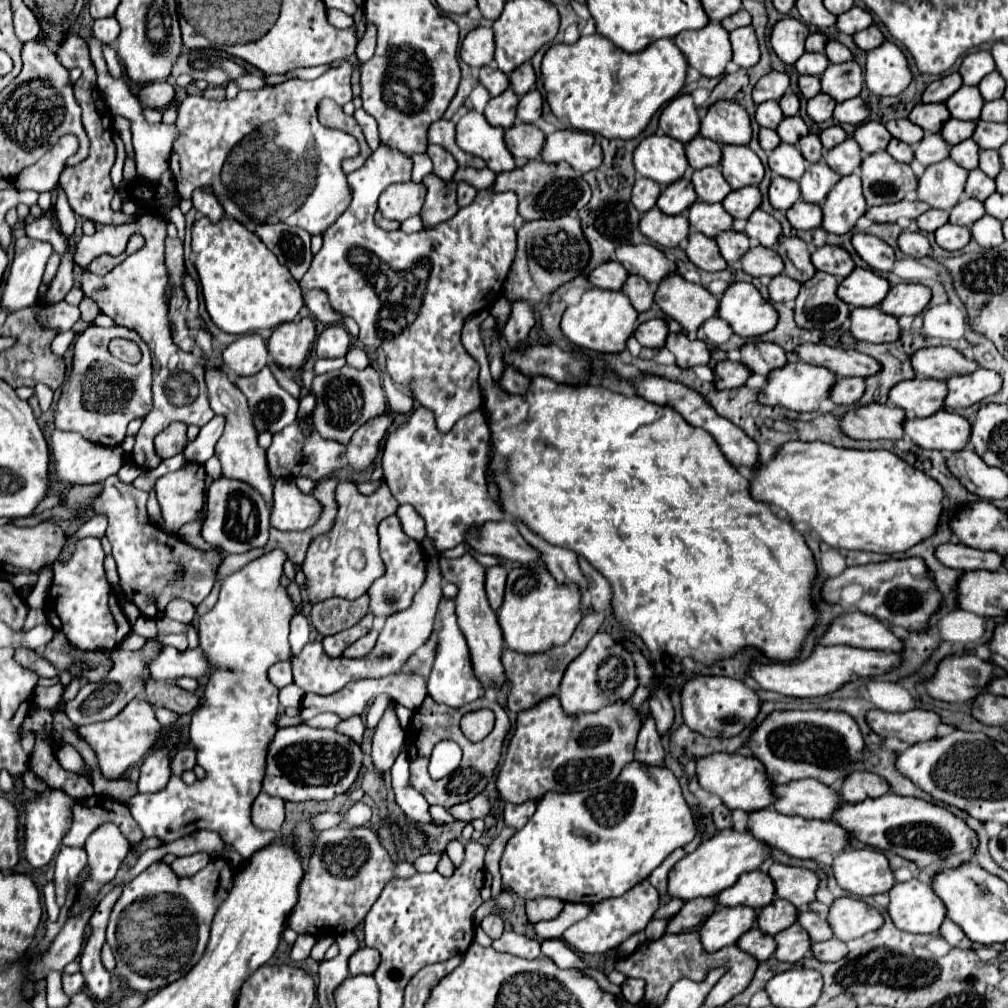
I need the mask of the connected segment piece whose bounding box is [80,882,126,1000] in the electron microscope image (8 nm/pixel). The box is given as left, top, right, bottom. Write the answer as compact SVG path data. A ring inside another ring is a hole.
M124 882L114 886L98 904L92 920L90 920L90 926L92 926L92 932L86 940L86 946L82 950L82 956L80 956L80 966L82 966L82 976L86 980L86 986L88 986L88 992L98 998L98 1000L104 1000L110 996L110 990L112 990L112 974L102 966L100 962L100 948L102 944L106 942L106 926L108 926L108 920L110 920L110 912L116 904L116 900L120 898L122 890L124 890Z

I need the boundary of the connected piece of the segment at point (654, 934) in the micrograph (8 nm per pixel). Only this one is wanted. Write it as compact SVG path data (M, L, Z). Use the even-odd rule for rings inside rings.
M654 920L654 922L650 922L648 926L646 926L646 939L647 940L656 940L656 938L660 938L662 934L664 934L664 926L666 926L666 920Z

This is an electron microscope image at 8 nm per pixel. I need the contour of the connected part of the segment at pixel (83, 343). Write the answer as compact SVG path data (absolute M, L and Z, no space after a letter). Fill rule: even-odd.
M90 326L78 334L74 342L72 372L62 386L62 396L54 410L54 422L60 430L72 430L82 434L86 440L102 446L118 446L126 436L128 422L144 418L152 410L152 366L150 350L144 340L128 328L112 326L98 328ZM112 338L130 338L142 350L142 360L138 364L124 364L108 352L108 342Z

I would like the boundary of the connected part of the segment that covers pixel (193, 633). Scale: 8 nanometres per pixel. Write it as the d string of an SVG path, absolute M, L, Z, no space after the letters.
M166 616L158 618L156 620L158 634L167 635L171 633L182 633L188 636L188 642L190 642L190 648L196 648L200 642L198 642L198 630L194 628L194 624L182 624L177 621L171 620Z

